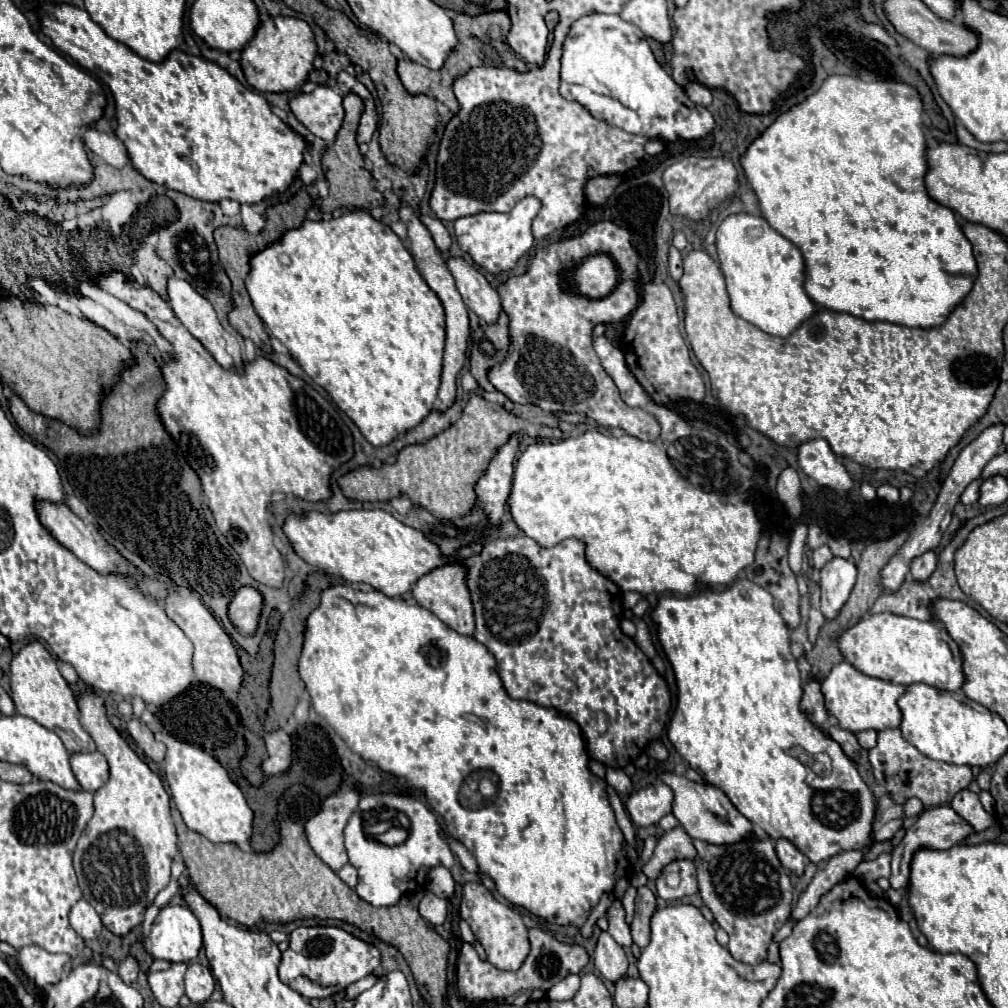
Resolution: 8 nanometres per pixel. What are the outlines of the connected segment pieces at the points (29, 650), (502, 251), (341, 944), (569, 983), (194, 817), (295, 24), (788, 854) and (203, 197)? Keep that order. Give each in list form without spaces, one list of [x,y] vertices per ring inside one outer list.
[[[34,641],[24,645],[12,659],[10,663],[10,685],[12,685],[12,699],[16,705],[16,711],[24,717],[34,719],[46,729],[52,729],[64,743],[64,747],[70,753],[84,753],[84,751],[94,751],[96,743],[92,737],[82,729],[78,721],[78,703],[76,695],[70,689],[70,685],[64,681],[64,677],[58,671],[56,661],[52,655],[44,649],[42,643]]]
[[[524,197],[516,203],[516,207],[510,213],[476,213],[468,217],[460,217],[454,221],[456,239],[464,253],[472,257],[476,265],[486,269],[492,275],[510,271],[522,255],[526,255],[534,243],[530,225],[532,219],[538,215],[542,203],[536,197]]]
[[[298,927],[290,935],[290,947],[282,953],[280,979],[308,999],[326,999],[344,991],[350,983],[370,975],[380,965],[380,951],[338,927]]]
[[[568,975],[566,979],[562,979],[560,983],[556,983],[550,991],[548,991],[548,997],[552,1001],[568,1001],[576,995],[580,987],[580,977],[578,975]]]
[[[156,733],[156,739],[168,747],[164,773],[166,773],[166,781],[168,781],[174,805],[180,811],[184,823],[212,843],[240,845],[250,841],[254,813],[248,807],[240,787],[228,777],[226,769],[206,751],[190,743],[178,741],[168,733]]]
[[[274,17],[264,21],[254,39],[242,51],[242,71],[246,81],[262,93],[294,93],[308,81],[310,71],[314,69],[314,61],[318,57],[318,47],[314,41],[314,33],[306,21],[294,17]]]
[[[778,839],[776,841],[776,853],[778,853],[778,859],[782,861],[782,865],[786,869],[796,873],[798,877],[804,873],[806,865],[808,865],[808,859],[788,839]]]
[[[44,3],[36,13],[40,17],[42,33],[84,71],[100,77],[110,87],[116,101],[118,139],[126,145],[132,165],[148,181],[200,201],[220,203],[222,199],[232,199],[240,205],[252,205],[284,193],[296,179],[298,169],[304,163],[304,153],[310,151],[310,143],[274,115],[270,103],[262,95],[246,89],[226,69],[182,51],[172,51],[162,63],[146,61],[124,43],[108,37],[84,9],[74,5]]]

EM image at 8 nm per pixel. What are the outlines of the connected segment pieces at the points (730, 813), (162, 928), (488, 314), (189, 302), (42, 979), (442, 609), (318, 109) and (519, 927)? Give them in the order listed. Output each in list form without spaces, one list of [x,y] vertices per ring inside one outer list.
[[[662,773],[660,779],[672,787],[674,791],[672,813],[692,839],[700,839],[712,845],[728,845],[740,843],[740,839],[750,839],[752,835],[756,835],[752,823],[732,805],[732,801],[718,787],[708,783],[696,783],[674,773]]]
[[[166,905],[160,909],[142,945],[154,959],[188,963],[198,957],[202,947],[200,923],[186,905]]]
[[[460,257],[448,259],[446,265],[448,265],[452,277],[456,279],[456,287],[460,291],[466,307],[470,311],[474,311],[480,319],[484,319],[486,323],[496,323],[496,319],[502,311],[502,305],[500,305],[498,291],[492,289],[492,285],[486,281],[486,277]]]
[[[176,277],[168,281],[168,297],[174,315],[182,321],[190,335],[208,349],[218,365],[224,369],[234,369],[234,359],[226,351],[224,329],[216,317],[214,307],[202,295],[198,295],[190,283]]]
[[[28,945],[20,951],[20,967],[42,989],[60,981],[66,963],[70,963],[70,955],[54,955],[38,945]]]
[[[460,561],[448,563],[444,567],[438,567],[438,569],[426,573],[424,577],[420,577],[412,589],[412,595],[414,595],[414,601],[418,605],[432,611],[450,629],[458,631],[460,635],[472,635],[474,633],[474,613],[472,613],[470,591],[466,587],[466,569],[462,567]]]
[[[318,85],[312,95],[300,93],[290,101],[292,113],[304,123],[304,127],[324,139],[326,143],[334,143],[340,123],[344,119],[342,95],[332,91],[326,85]]]
[[[466,883],[462,889],[462,905],[460,905],[462,919],[470,925],[476,939],[484,947],[488,955],[488,963],[504,971],[518,971],[528,957],[530,943],[528,943],[528,929],[522,917],[510,909],[506,903],[500,903],[492,897],[492,893],[478,883]]]

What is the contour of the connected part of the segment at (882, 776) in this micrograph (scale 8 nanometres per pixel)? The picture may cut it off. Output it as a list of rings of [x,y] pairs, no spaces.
[[[898,729],[878,731],[876,747],[868,751],[868,761],[872,765],[874,779],[886,789],[888,797],[900,805],[904,805],[906,799],[910,797],[918,797],[926,809],[948,805],[952,797],[958,791],[966,789],[974,779],[972,769],[968,765],[948,765],[948,763],[928,759],[912,743],[908,743]]]

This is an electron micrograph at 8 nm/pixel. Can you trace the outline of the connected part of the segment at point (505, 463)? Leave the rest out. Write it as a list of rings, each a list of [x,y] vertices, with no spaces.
[[[512,435],[512,439],[496,453],[488,465],[486,475],[476,483],[478,501],[484,505],[484,511],[492,525],[498,525],[504,515],[504,505],[512,487],[512,461],[516,457],[518,443],[520,437]]]

